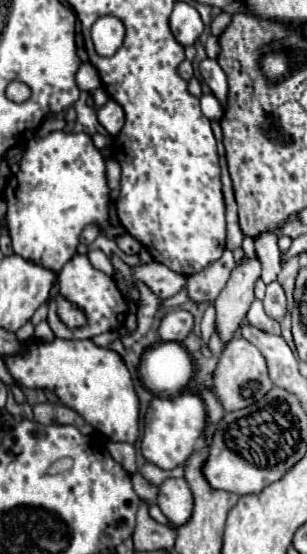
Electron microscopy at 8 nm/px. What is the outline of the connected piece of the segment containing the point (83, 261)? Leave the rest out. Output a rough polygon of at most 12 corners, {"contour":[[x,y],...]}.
{"contour":[[75,254],[59,274],[59,294],[77,302],[87,326],[69,330],[49,302],[57,338],[83,340],[117,330],[127,302],[111,276]]}

